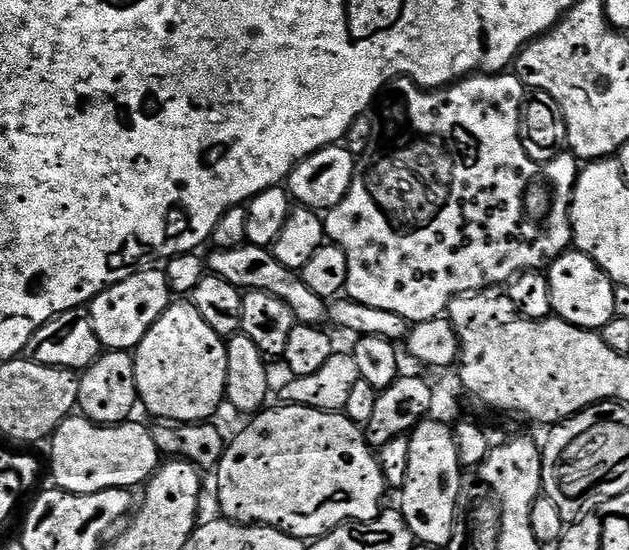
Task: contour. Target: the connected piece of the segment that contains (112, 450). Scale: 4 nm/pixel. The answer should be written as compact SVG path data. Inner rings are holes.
M72 414L49 437L54 487L73 494L97 494L106 488L138 489L146 485L161 463L161 453L145 423L94 424L82 414Z

